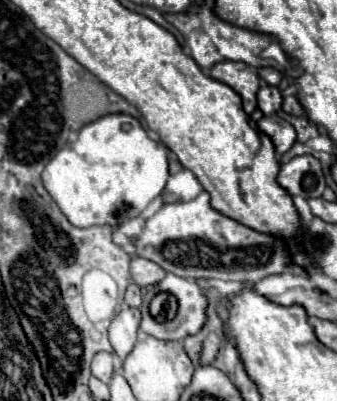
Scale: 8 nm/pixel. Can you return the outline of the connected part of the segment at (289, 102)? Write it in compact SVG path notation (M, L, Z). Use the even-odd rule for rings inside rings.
M285 96L283 98L283 110L287 114L293 114L293 116L303 116L305 114L305 110L303 110L301 102L297 100L297 96Z

